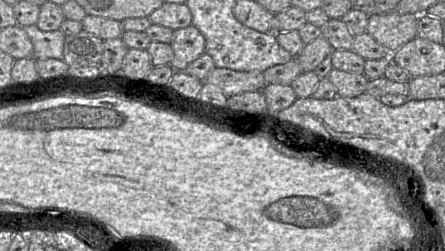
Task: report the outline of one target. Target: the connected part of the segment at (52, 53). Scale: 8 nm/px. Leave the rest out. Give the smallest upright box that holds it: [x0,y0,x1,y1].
[23,25,66,60]

